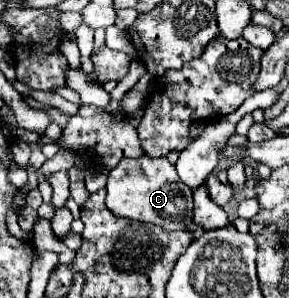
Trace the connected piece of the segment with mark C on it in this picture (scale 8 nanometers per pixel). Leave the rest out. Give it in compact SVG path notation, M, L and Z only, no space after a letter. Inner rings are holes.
M142 155L138 159L122 159L110 171L106 189L106 207L118 217L156 223L166 231L188 229L192 225L192 189L178 179L174 165L166 157Z

